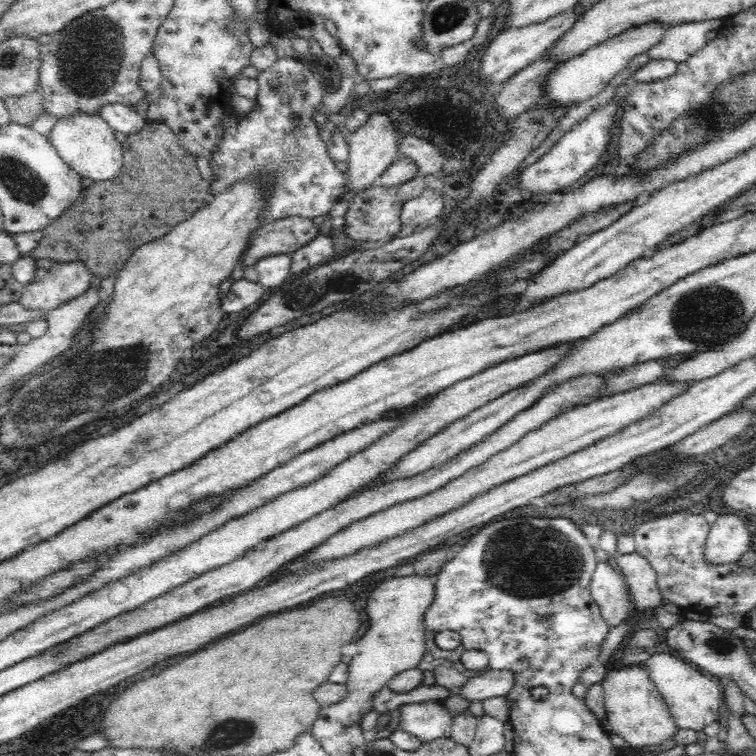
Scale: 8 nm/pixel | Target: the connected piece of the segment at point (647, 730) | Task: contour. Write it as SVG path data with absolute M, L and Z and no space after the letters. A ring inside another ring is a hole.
M642 665L614 668L604 676L603 680L606 715L612 727L612 734L624 738L626 744L634 749L661 745L668 740L674 740L674 734L679 730L678 725Z

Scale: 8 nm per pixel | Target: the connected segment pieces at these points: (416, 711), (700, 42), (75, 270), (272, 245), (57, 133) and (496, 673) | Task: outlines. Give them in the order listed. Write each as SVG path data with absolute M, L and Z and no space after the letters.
M411 703L400 707L398 727L416 736L422 743L428 743L440 738L451 738L454 718L444 703Z
M722 19L716 20L706 20L706 22L686 22L683 24L672 25L665 33L664 36L660 39L658 44L655 44L650 50L647 50L647 54L650 59L672 59L672 61L677 64L686 62L691 56L694 56L698 50L700 50L709 40L706 38L709 30L718 30L722 24Z
M82 261L53 262L42 279L25 286L18 301L26 308L47 313L82 294L90 286L90 278L92 273Z
M290 216L263 224L248 238L248 246L237 263L252 267L258 260L280 253L294 253L318 235L319 226L312 219Z
M74 113L56 121L47 137L64 163L81 177L98 182L113 180L121 172L124 153L122 143L116 141L114 133L100 115Z
M494 669L474 674L463 688L456 691L468 701L484 701L496 696L505 696L514 686L516 677L512 671Z

